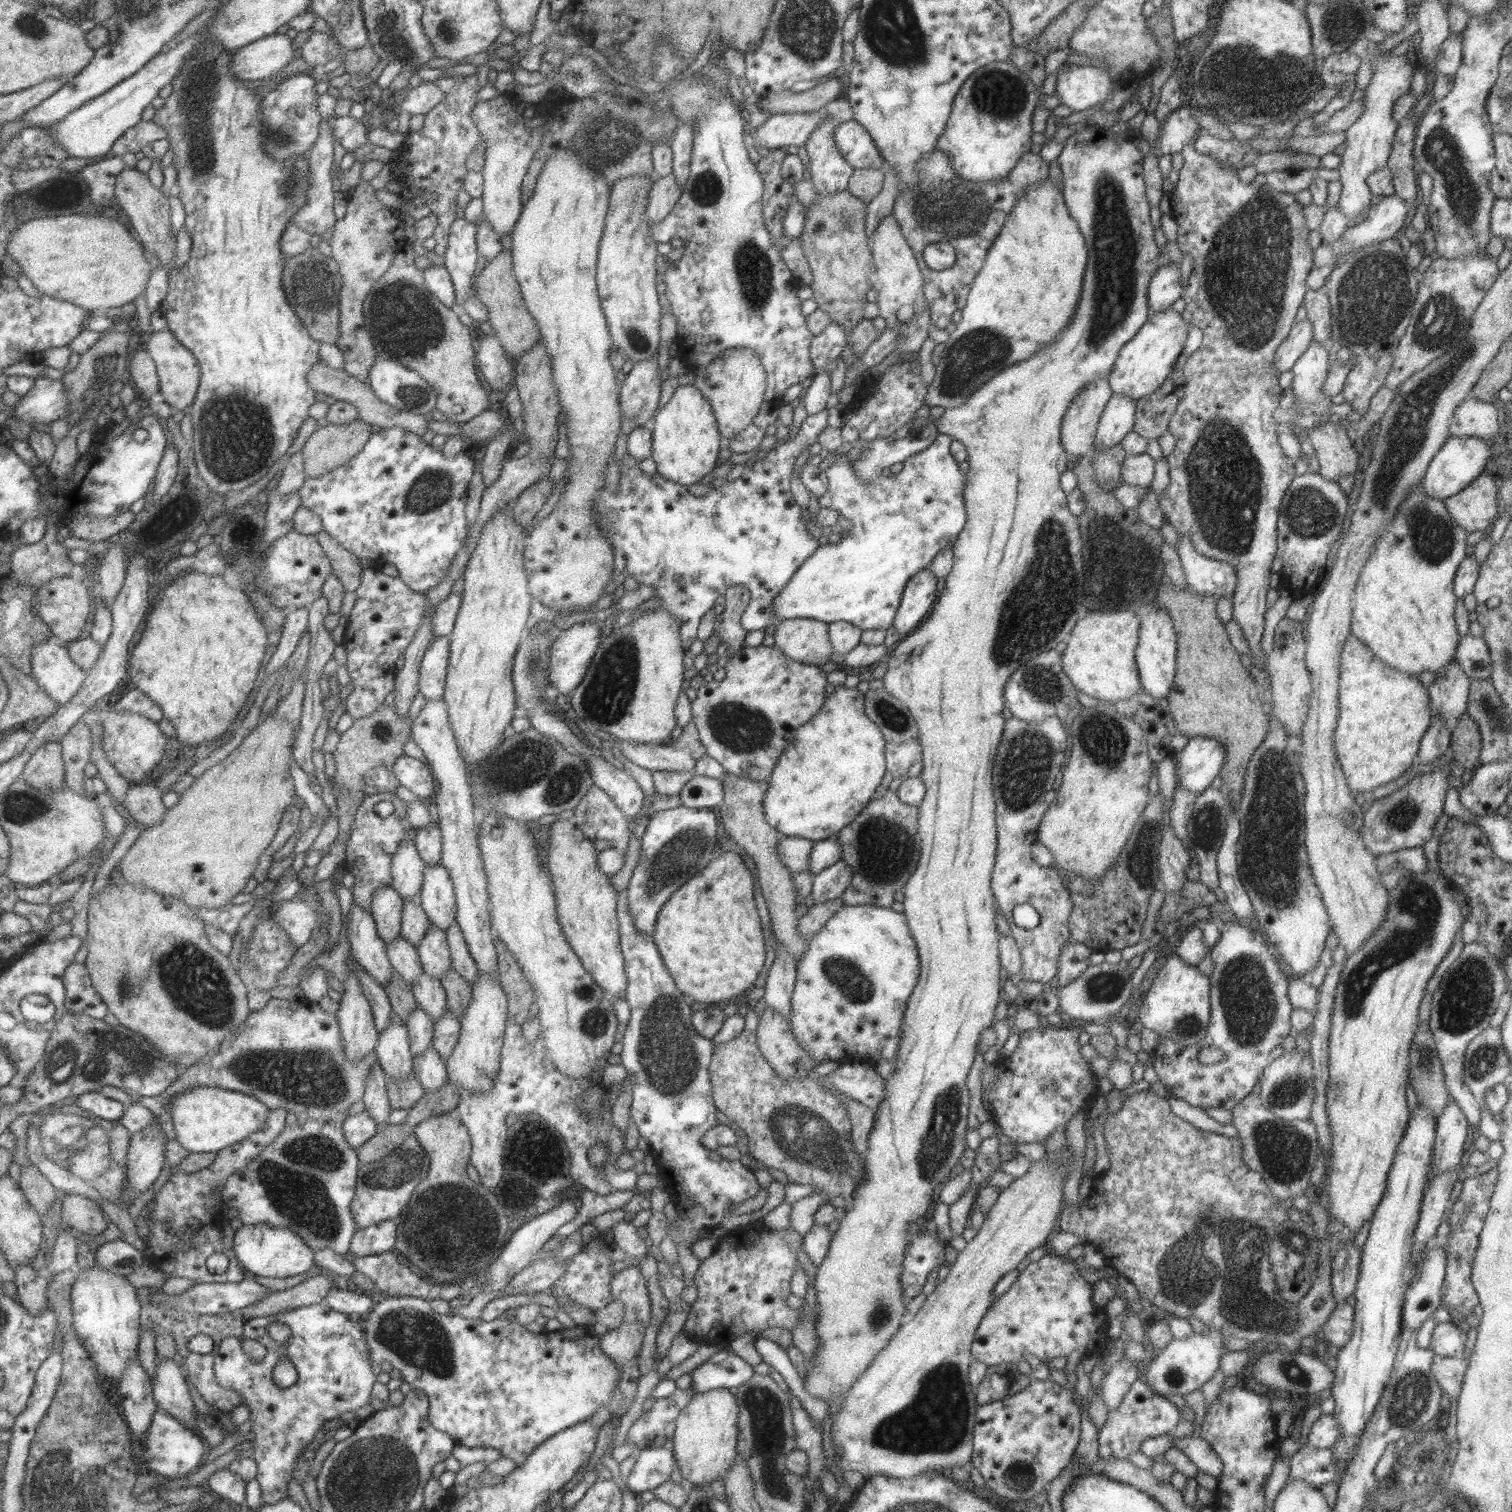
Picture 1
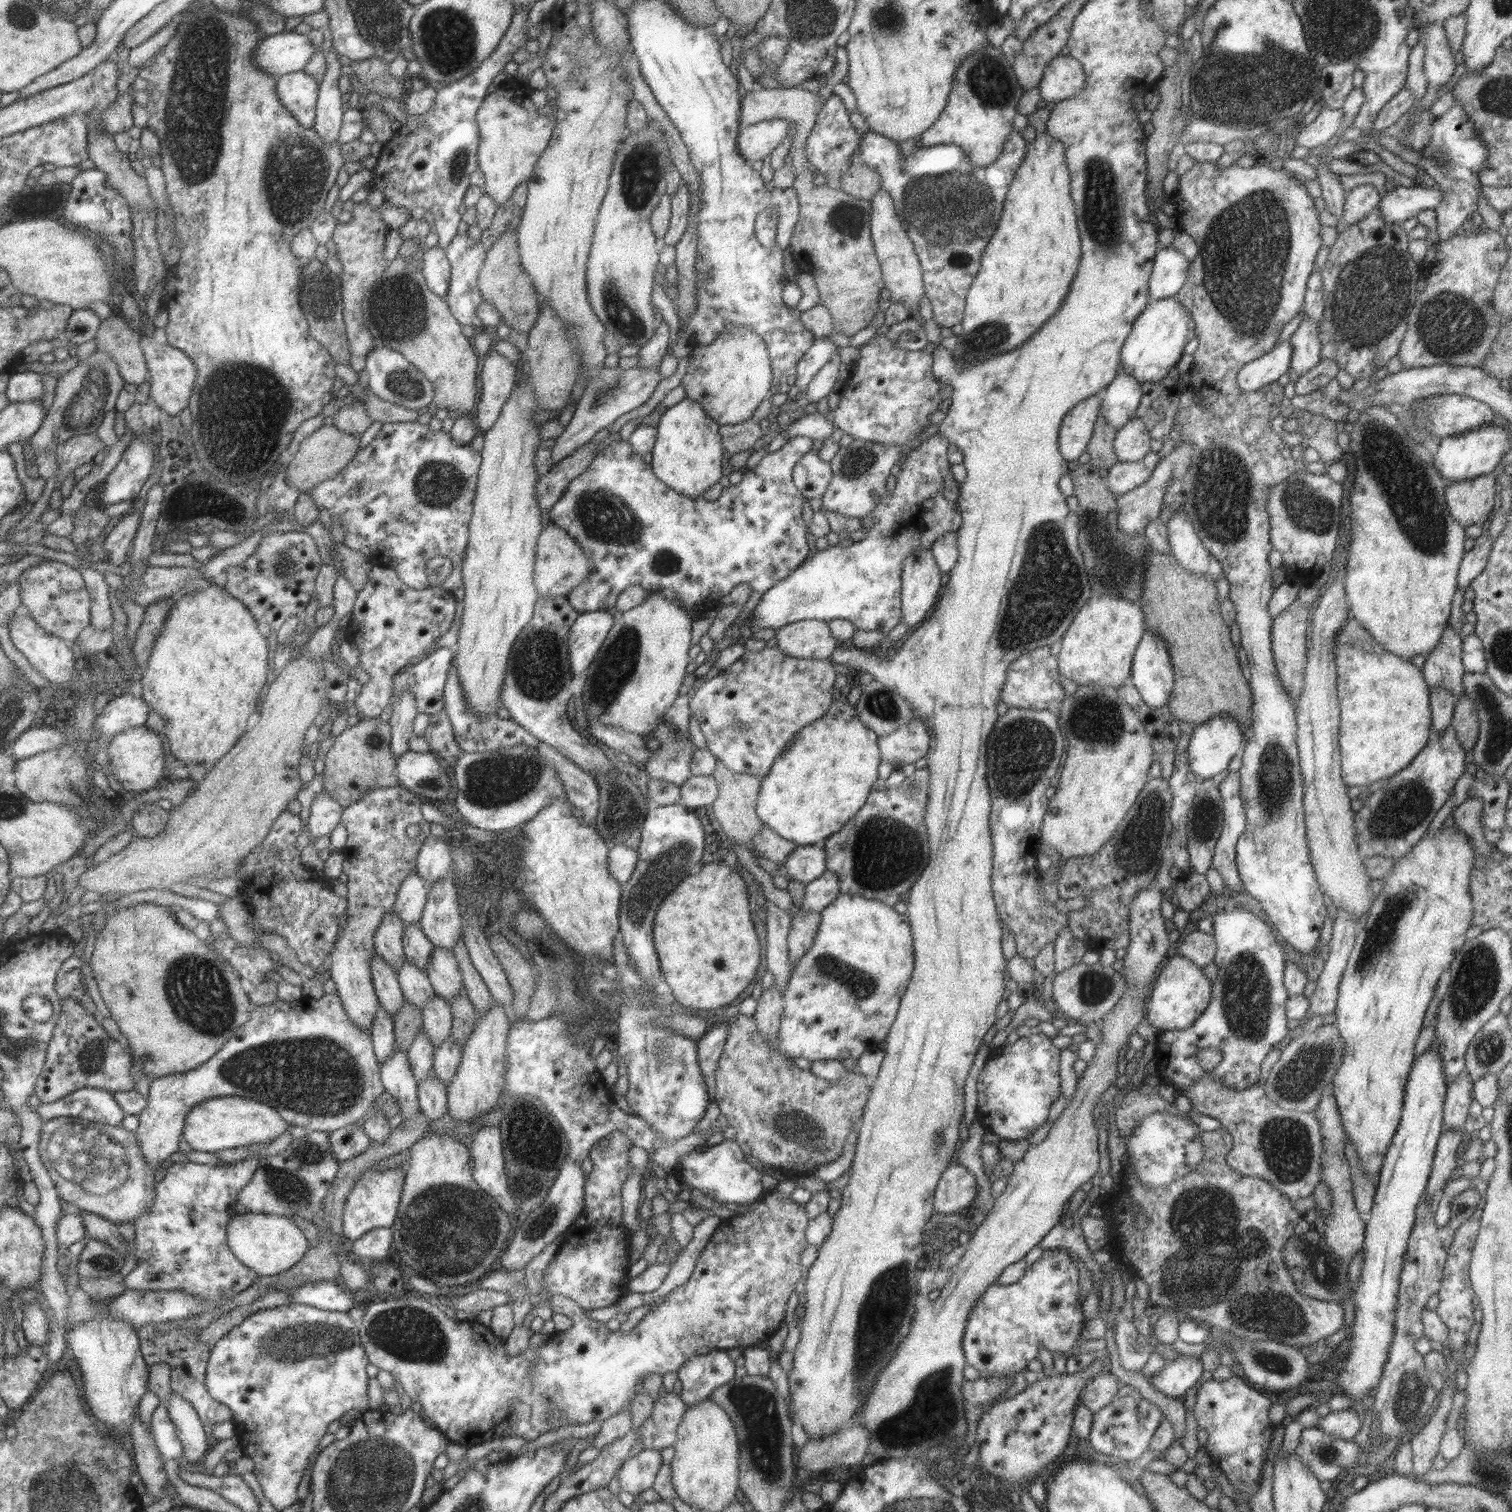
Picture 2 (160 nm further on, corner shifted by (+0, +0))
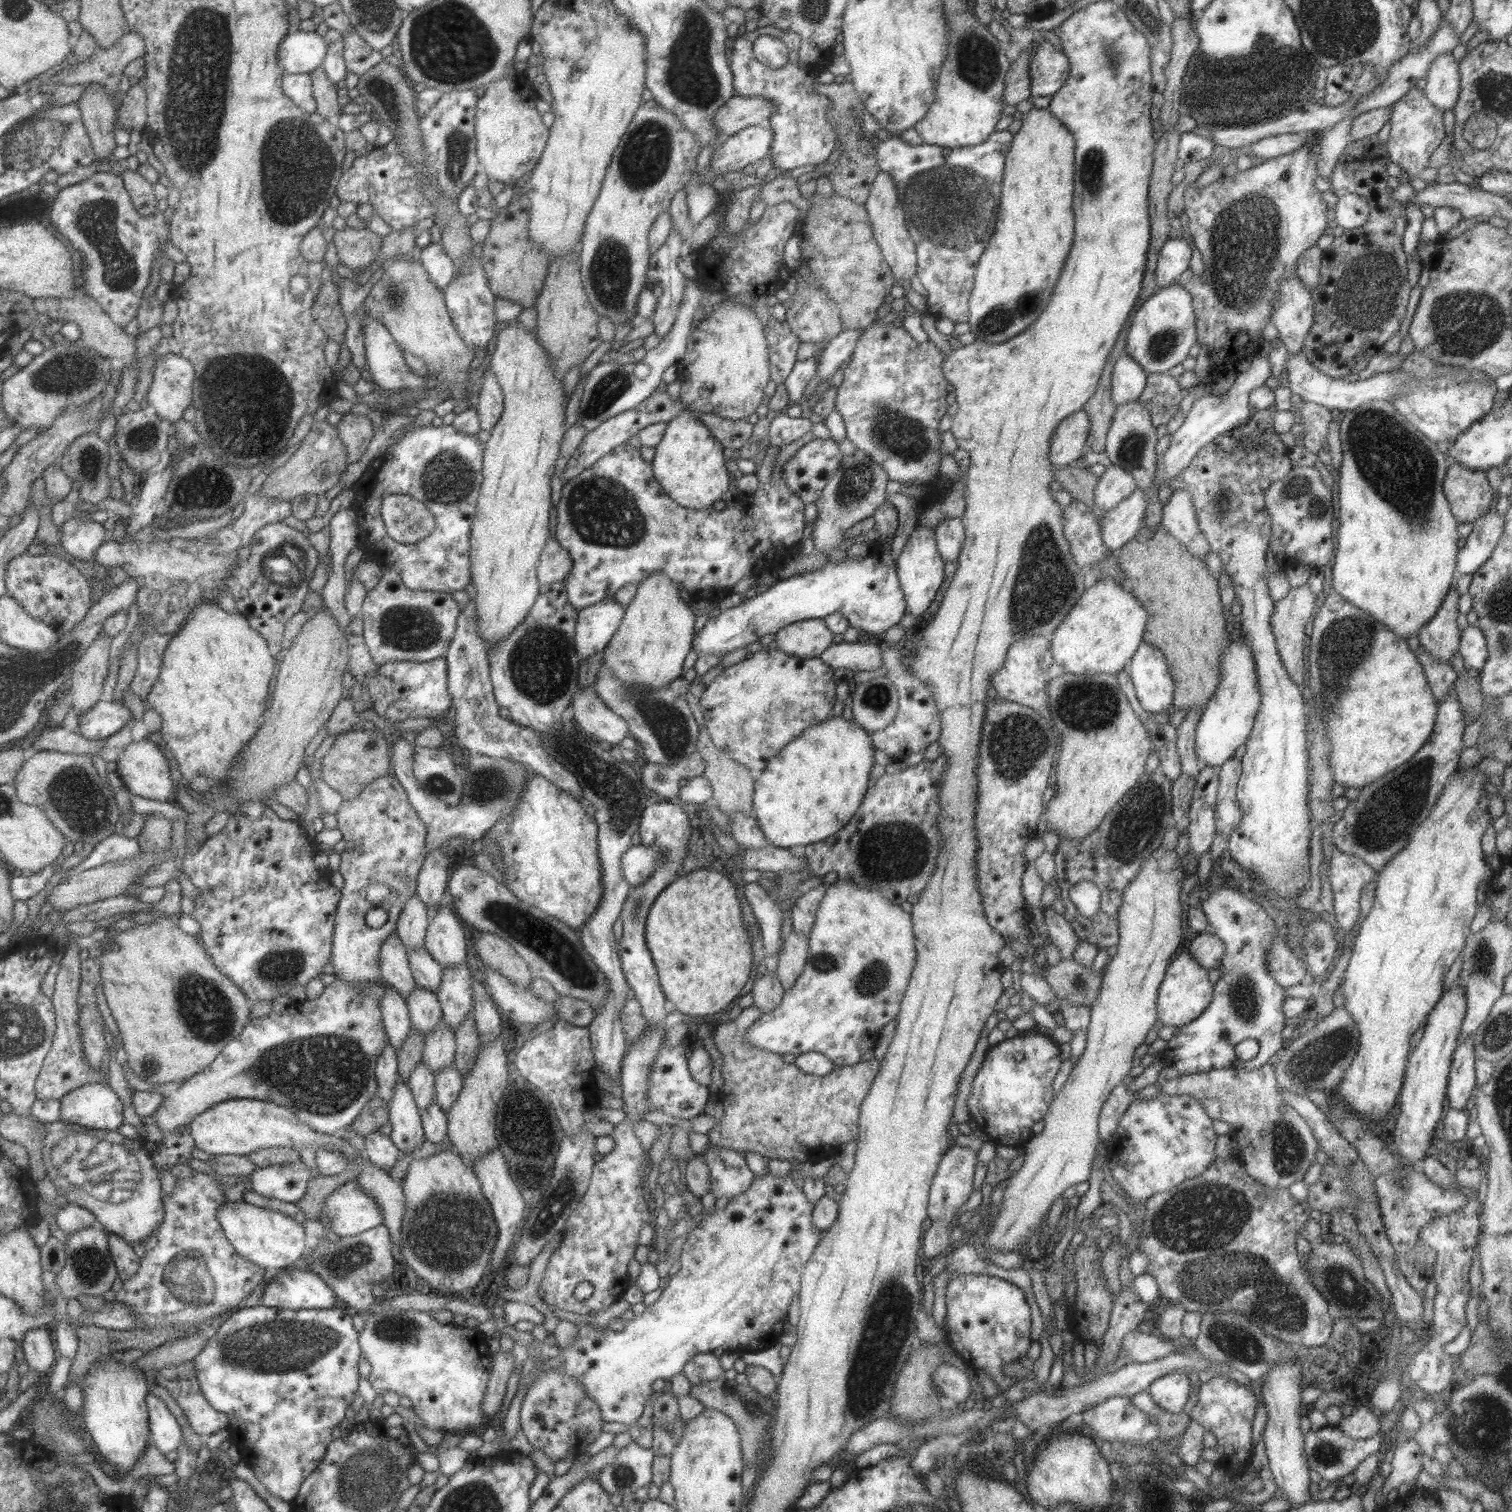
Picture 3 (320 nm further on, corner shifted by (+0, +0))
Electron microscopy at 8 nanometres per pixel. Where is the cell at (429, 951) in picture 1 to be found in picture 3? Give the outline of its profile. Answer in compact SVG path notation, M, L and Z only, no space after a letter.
M465 963L446 966L436 992L442 1019L451 1032L455 1032L472 1009L472 979Z

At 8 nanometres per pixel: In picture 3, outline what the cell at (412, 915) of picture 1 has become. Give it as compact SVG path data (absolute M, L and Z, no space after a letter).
M416 948L408 953L408 965L414 980L421 988L436 994L443 967L424 949Z

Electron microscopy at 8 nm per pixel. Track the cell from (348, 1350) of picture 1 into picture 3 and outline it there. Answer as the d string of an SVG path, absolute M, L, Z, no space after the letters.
M261 1305L243 1307L229 1314L218 1328L211 1332L211 1336L205 1341L203 1348L198 1352L199 1354L192 1359L195 1378L205 1400L217 1412L222 1412L228 1418L229 1438L236 1446L240 1460L251 1466L258 1481L271 1495L281 1498L285 1502L289 1503L295 1498L299 1485L305 1480L305 1477L320 1465L331 1440L331 1430L345 1418L345 1410L355 1396L357 1379L359 1378L357 1374L358 1360L362 1353L358 1343L358 1332L353 1329L351 1317L352 1313L346 1311L342 1306L333 1306L328 1309L300 1308L299 1310Z

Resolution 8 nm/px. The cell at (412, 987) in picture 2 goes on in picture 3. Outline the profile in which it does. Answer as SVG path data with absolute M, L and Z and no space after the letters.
M415 984L411 994L405 1000L412 1028L416 1028L416 1031L423 1036L429 1034L438 1020L442 1019L436 995Z

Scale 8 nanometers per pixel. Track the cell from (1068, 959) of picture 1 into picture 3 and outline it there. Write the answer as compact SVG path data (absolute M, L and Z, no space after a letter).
M1051 908L1046 910L1044 916L1044 925L1050 942L1058 948L1061 959L1071 958L1071 954L1079 942L1079 938L1074 933L1071 925L1062 915L1058 915Z

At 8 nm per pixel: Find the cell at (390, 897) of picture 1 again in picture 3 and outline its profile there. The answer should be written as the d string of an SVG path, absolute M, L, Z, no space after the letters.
M395 932L385 939L378 957L380 979L407 998L415 984L408 965L408 953Z

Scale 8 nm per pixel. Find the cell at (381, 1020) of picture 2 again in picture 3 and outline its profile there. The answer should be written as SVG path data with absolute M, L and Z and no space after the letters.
M387 1040L383 1050L377 1057L373 1077L375 1077L377 1084L376 1096L383 1103L391 1103L393 1089L395 1089L395 1083L397 1083L399 1078L396 1070L396 1051Z

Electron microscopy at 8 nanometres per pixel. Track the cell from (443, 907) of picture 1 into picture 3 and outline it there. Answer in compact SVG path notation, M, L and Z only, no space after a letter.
M446 901L437 908L430 911L430 923L424 936L424 949L436 960L443 968L455 966L465 962L465 936L461 928L461 920L455 916L450 904Z

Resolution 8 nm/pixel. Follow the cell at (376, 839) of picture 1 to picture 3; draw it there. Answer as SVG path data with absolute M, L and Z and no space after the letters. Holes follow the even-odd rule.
M387 774L368 782L357 796L342 801L335 813L336 827L342 834L345 846L340 853L338 868L339 874L343 877L343 888L339 891L340 897L335 911L330 963L334 968L334 976L350 983L376 981L380 978L378 956L381 945L394 932L405 902L416 894L417 874L426 857L424 845L426 828L407 802L405 791L393 774ZM373 882L381 882L389 888L389 896L381 900L381 904L365 902L365 888ZM371 908L383 908L386 912L387 919L381 927L374 929L365 925L365 913Z

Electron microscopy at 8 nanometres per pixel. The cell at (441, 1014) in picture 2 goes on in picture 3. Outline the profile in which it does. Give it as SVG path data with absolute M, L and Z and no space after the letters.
M441 1019L435 1028L424 1036L424 1047L420 1062L435 1074L447 1068L454 1061L456 1042L454 1033L449 1030L446 1022Z

